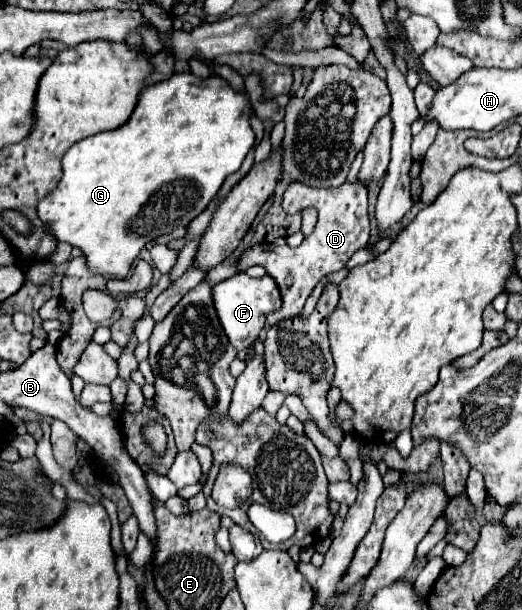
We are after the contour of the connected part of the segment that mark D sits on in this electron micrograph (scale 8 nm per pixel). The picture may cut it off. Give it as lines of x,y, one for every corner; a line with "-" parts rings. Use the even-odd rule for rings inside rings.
290,182
288,188
284,190
284,196
282,196
282,208
284,210
292,210
292,212
300,212
304,208
316,208
318,210
318,224
314,228
314,232
310,236
304,238
304,242
298,246
298,248
290,248
290,246
270,246
270,244
256,244
252,246
250,250
246,250
238,262
238,272
244,272
248,266
254,266
254,264
260,264
266,268
266,272
276,280
276,284
280,286
280,292
282,292
282,308
268,314
268,324
276,324
280,320
286,320
286,318
296,318
300,316
302,312
302,306
306,302
306,298
310,296
312,288
318,284
318,280
326,274
332,274
332,272
338,272
346,266
346,262
350,260
350,256
358,250
358,248
364,248
370,240
370,218
368,218
368,190
364,184
360,182
346,182
338,188
316,188
316,186
304,186
304,182
-
292,276
292,286
286,284
286,278

